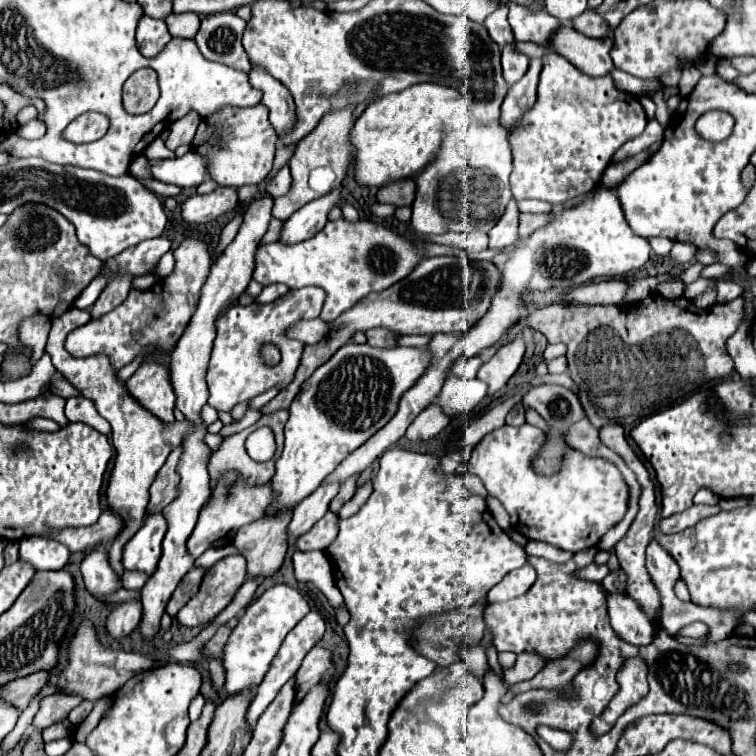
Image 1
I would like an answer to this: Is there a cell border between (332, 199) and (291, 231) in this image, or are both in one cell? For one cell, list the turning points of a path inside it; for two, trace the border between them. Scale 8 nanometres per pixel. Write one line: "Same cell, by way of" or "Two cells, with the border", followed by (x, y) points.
Same cell, by way of (305, 215)

